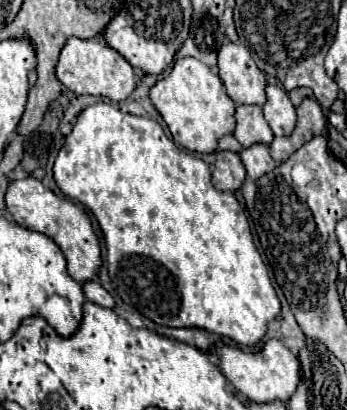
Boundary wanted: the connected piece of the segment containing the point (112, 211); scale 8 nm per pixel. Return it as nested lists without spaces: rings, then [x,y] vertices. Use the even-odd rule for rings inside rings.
[[[98,101],[98,103],[82,109],[76,117],[76,123],[72,125],[72,131],[66,135],[66,141],[64,141],[60,153],[54,161],[54,181],[62,189],[64,195],[80,201],[82,205],[86,205],[94,213],[100,229],[104,233],[108,275],[112,279],[114,289],[118,291],[118,295],[122,297],[124,303],[136,307],[148,319],[152,319],[160,325],[168,325],[168,327],[200,327],[200,329],[206,329],[206,331],[216,333],[220,337],[228,337],[238,345],[250,347],[250,345],[256,345],[264,337],[266,323],[278,317],[280,301],[278,301],[276,291],[270,283],[266,265],[264,265],[264,261],[262,261],[262,257],[256,251],[256,245],[252,241],[248,219],[246,219],[240,203],[236,201],[234,193],[222,193],[222,191],[214,189],[214,185],[210,181],[210,167],[200,157],[176,147],[166,137],[162,125],[156,119],[138,117],[132,113],[122,113],[118,107],[112,107],[106,101]]]

